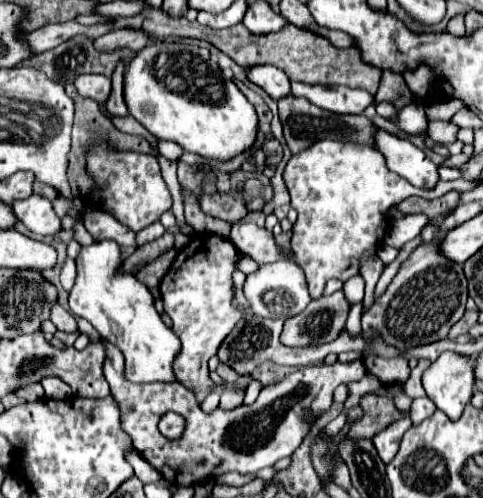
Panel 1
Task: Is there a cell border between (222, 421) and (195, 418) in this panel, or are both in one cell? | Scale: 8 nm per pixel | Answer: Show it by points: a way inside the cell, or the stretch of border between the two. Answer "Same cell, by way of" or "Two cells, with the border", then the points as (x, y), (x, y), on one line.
Same cell, by way of (209, 420)

